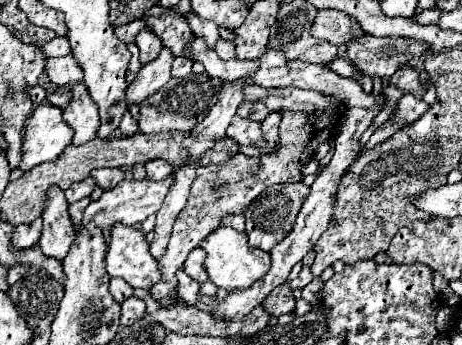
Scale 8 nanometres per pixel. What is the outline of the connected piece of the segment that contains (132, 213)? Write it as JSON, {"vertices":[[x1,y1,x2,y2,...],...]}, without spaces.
{"vertices":[[171,177,161,179,161,181,121,181,119,185,115,185,113,189,103,191,103,195,97,201,91,201,87,205,87,209,83,211,83,219,81,225,75,227,75,233,79,233,85,225,89,225,93,221,95,227,99,227,101,231,111,229,115,223,127,223,127,225,135,225,139,221,145,221,149,215,157,213,161,203,163,203,163,195,167,195,167,185,171,185]]}

